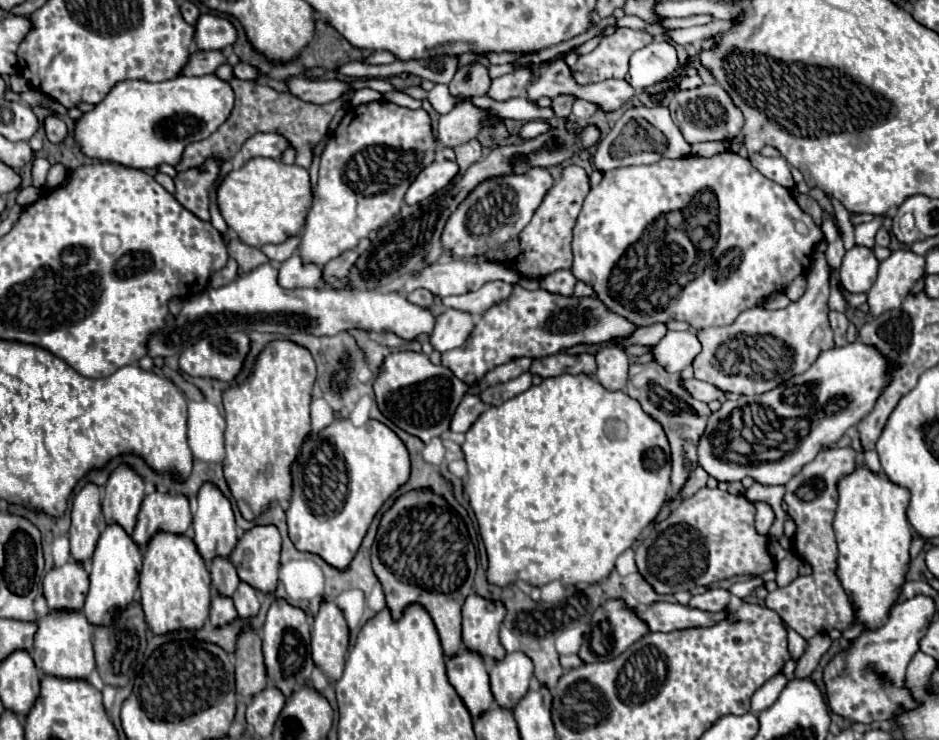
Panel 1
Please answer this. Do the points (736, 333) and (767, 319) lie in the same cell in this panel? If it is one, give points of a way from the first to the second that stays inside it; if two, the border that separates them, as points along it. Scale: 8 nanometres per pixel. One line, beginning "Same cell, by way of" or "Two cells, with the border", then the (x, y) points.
Same cell, by way of (735, 331)

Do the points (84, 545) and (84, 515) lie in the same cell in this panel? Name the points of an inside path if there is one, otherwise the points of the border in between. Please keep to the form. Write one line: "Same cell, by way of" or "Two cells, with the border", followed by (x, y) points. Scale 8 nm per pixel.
Same cell, by way of (91, 529)

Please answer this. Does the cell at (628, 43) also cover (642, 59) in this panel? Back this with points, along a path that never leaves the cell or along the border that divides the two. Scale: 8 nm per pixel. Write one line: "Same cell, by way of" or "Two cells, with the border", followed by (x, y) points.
Two cells, with the border (625, 79), (626, 73), (629, 71), (631, 56), (637, 50), (655, 41)

